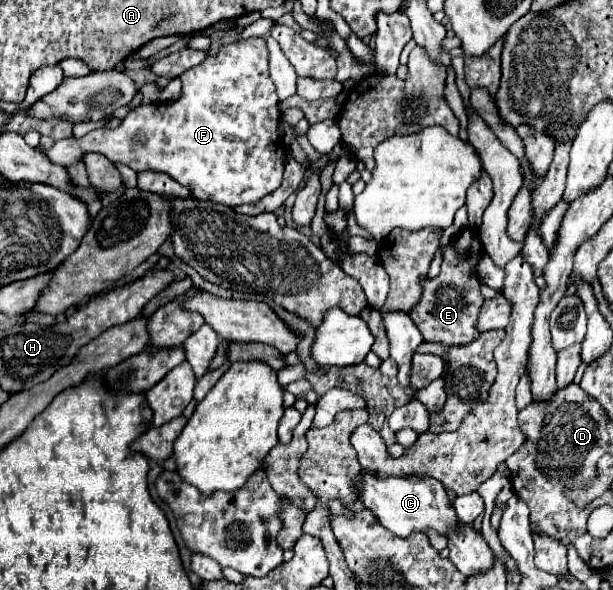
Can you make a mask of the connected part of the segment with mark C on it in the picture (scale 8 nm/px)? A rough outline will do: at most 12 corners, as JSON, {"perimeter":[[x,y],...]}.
{"perimeter":[[361,471],[361,501],[399,537],[459,529],[431,477]]}

